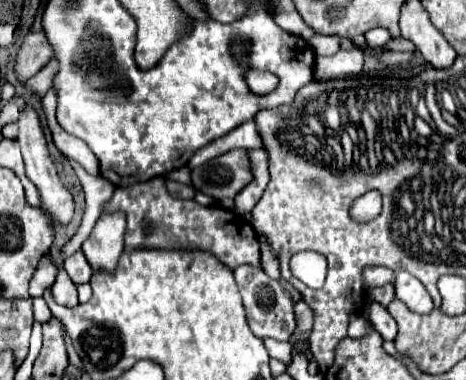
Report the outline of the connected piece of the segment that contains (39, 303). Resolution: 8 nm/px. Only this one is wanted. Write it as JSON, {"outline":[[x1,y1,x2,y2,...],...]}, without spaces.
{"outline":[[34,298,34,320,38,322,46,322,46,318,50,320,50,310,48,310,48,304,44,302,44,298]]}

